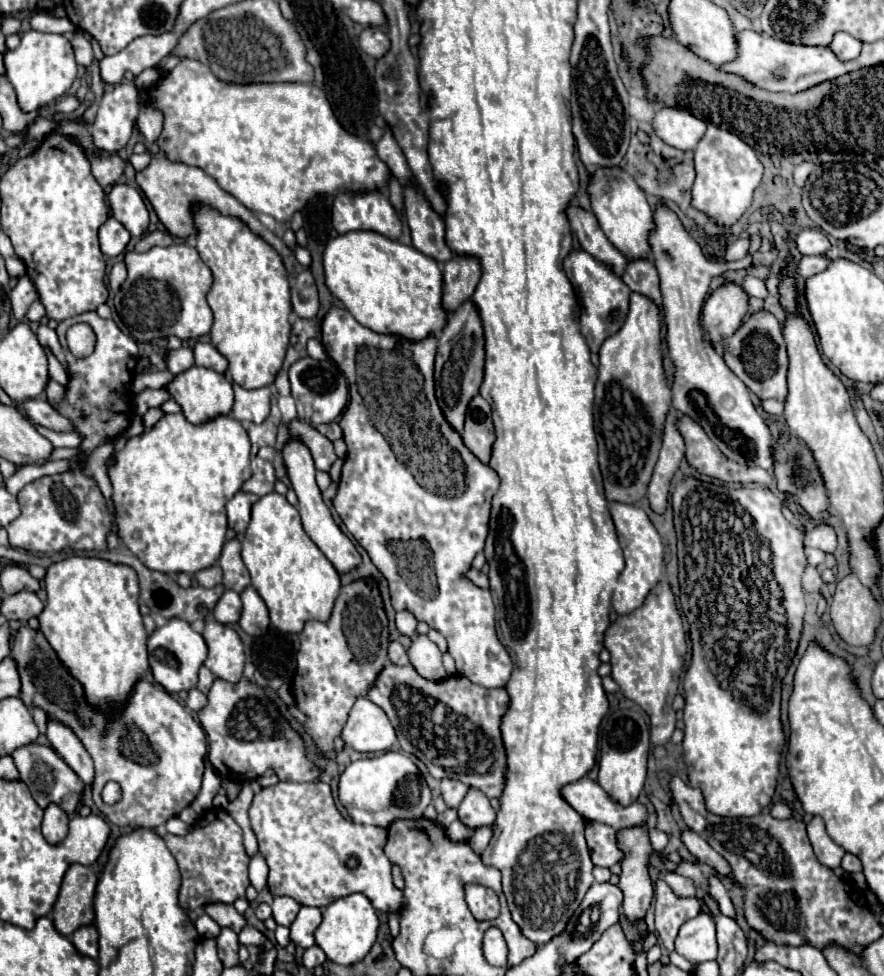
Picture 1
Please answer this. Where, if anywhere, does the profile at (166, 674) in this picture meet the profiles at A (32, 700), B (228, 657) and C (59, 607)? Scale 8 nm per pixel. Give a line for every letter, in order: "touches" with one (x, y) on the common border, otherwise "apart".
A: touches (165, 689)
B: touches (206, 646)
C: touches (147, 651)

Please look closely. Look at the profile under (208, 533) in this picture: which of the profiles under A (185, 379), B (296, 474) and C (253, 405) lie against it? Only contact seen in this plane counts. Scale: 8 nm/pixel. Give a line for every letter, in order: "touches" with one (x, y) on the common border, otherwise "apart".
A: touches (202, 423)
B: apart
C: touches (236, 419)

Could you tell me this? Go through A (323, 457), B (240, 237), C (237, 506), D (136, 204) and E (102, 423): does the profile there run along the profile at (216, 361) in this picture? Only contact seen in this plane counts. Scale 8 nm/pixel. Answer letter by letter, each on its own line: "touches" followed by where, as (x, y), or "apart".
A: apart
B: touches (220, 353)
C: apart
D: apart
E: apart

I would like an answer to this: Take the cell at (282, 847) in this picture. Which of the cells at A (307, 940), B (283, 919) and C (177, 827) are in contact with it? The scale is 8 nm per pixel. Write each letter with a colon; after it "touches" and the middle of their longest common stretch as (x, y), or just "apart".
A: touches (312, 905)
B: touches (289, 897)
C: apart

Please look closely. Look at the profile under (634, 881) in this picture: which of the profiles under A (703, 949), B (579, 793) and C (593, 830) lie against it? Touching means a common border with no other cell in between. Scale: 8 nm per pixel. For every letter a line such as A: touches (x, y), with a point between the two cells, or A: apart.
A: apart
B: touches (631, 827)
C: touches (620, 847)

